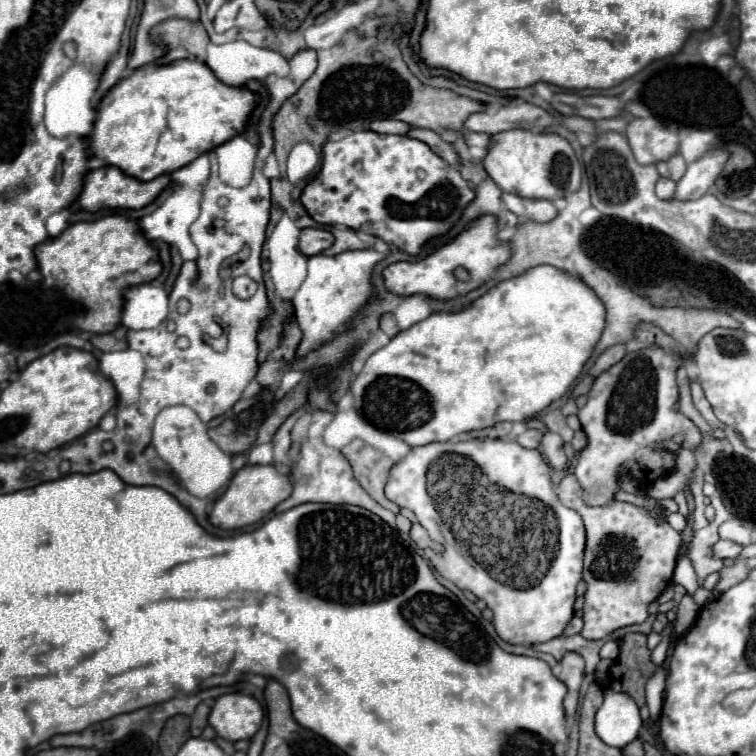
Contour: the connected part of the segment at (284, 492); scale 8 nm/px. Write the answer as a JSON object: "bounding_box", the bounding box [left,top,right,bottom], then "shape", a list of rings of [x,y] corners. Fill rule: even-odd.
{"bounding_box":[210,466,292,530],"shape":[[[244,466],[238,470],[228,484],[226,492],[216,500],[212,512],[210,512],[210,524],[222,530],[234,530],[244,528],[250,524],[260,522],[266,514],[274,510],[276,504],[286,500],[292,494],[292,484],[286,474],[282,474],[276,466]]]}

